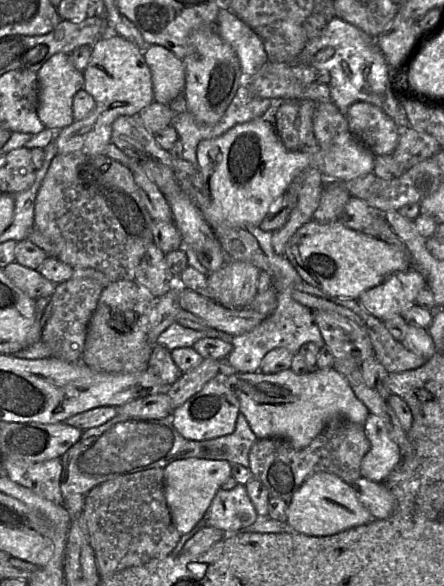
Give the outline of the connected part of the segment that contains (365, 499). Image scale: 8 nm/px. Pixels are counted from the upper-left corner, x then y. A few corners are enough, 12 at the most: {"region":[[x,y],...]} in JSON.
{"region":[[364,477],[350,485],[375,520],[390,517],[395,496]]}

